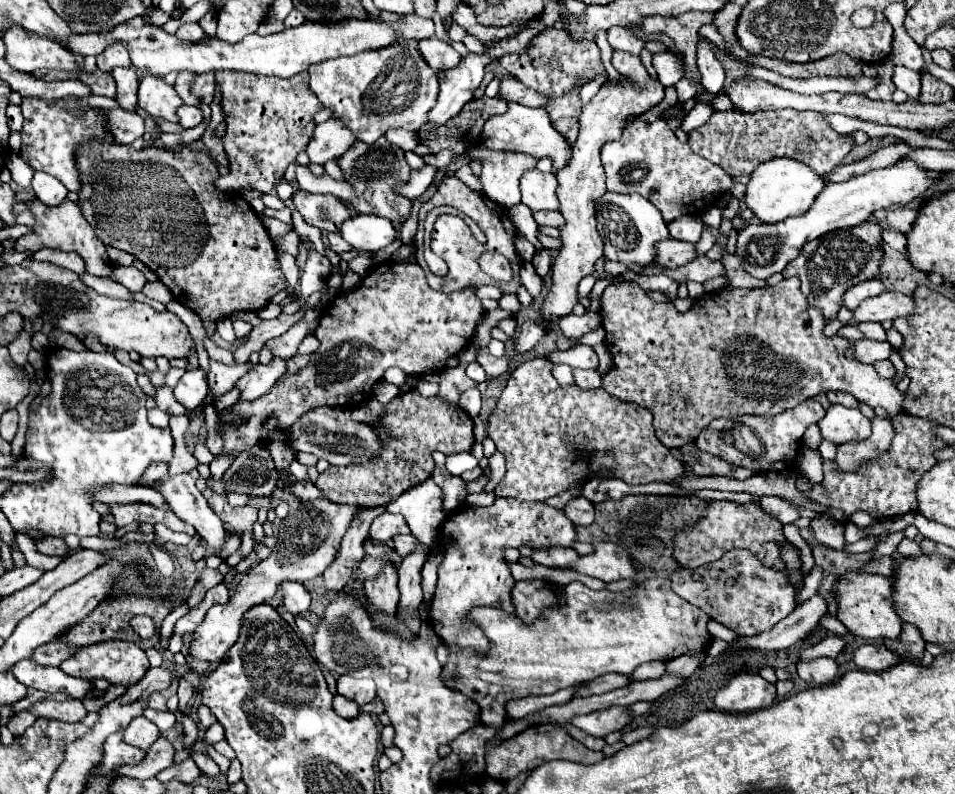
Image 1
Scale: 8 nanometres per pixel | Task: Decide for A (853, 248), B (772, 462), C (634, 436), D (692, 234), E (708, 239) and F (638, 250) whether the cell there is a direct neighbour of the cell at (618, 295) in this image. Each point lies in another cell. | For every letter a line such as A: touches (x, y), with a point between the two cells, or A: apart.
A: touches (806, 298)
B: touches (752, 414)
C: touches (639, 406)
D: apart
E: apart
F: apart

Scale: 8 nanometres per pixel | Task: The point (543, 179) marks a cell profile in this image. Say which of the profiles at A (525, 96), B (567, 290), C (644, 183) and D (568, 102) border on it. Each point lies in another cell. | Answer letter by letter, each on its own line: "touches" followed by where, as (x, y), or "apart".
A: apart
B: touches (557, 191)
C: apart
D: apart

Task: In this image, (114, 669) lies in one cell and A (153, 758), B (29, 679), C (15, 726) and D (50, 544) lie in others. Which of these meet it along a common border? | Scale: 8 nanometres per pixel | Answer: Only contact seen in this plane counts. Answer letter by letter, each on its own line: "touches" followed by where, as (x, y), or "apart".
A: apart
B: touches (73, 676)
C: apart
D: apart

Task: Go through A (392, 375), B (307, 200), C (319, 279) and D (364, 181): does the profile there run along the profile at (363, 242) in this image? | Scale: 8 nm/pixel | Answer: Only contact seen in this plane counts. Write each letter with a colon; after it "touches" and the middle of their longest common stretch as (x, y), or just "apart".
A: apart
B: touches (345, 221)
C: apart
D: touches (378, 215)

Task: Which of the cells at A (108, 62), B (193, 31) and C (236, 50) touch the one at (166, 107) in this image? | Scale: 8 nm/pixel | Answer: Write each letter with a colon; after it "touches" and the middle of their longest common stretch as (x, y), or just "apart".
A: apart
B: apart
C: touches (155, 75)

